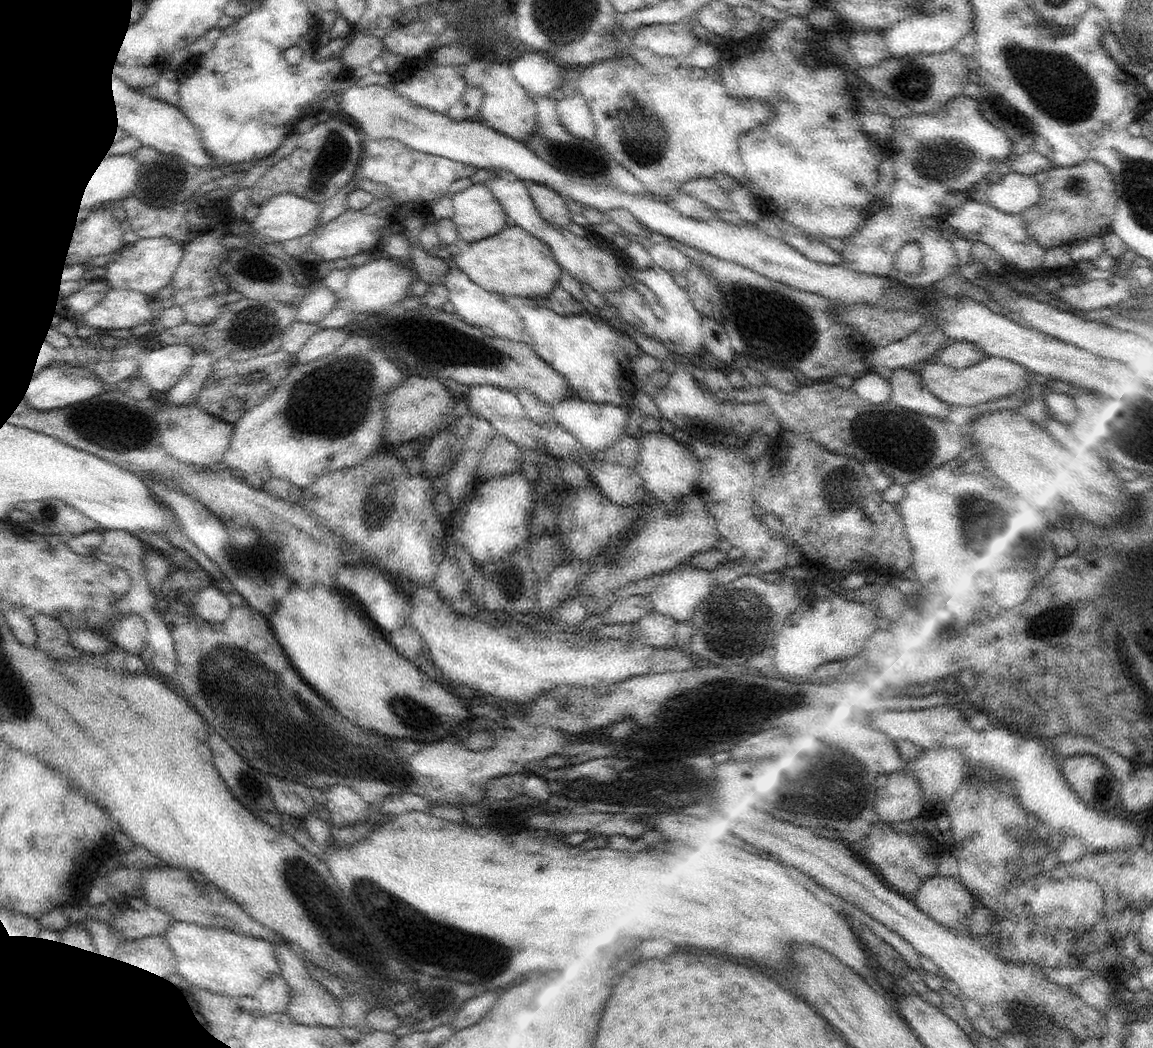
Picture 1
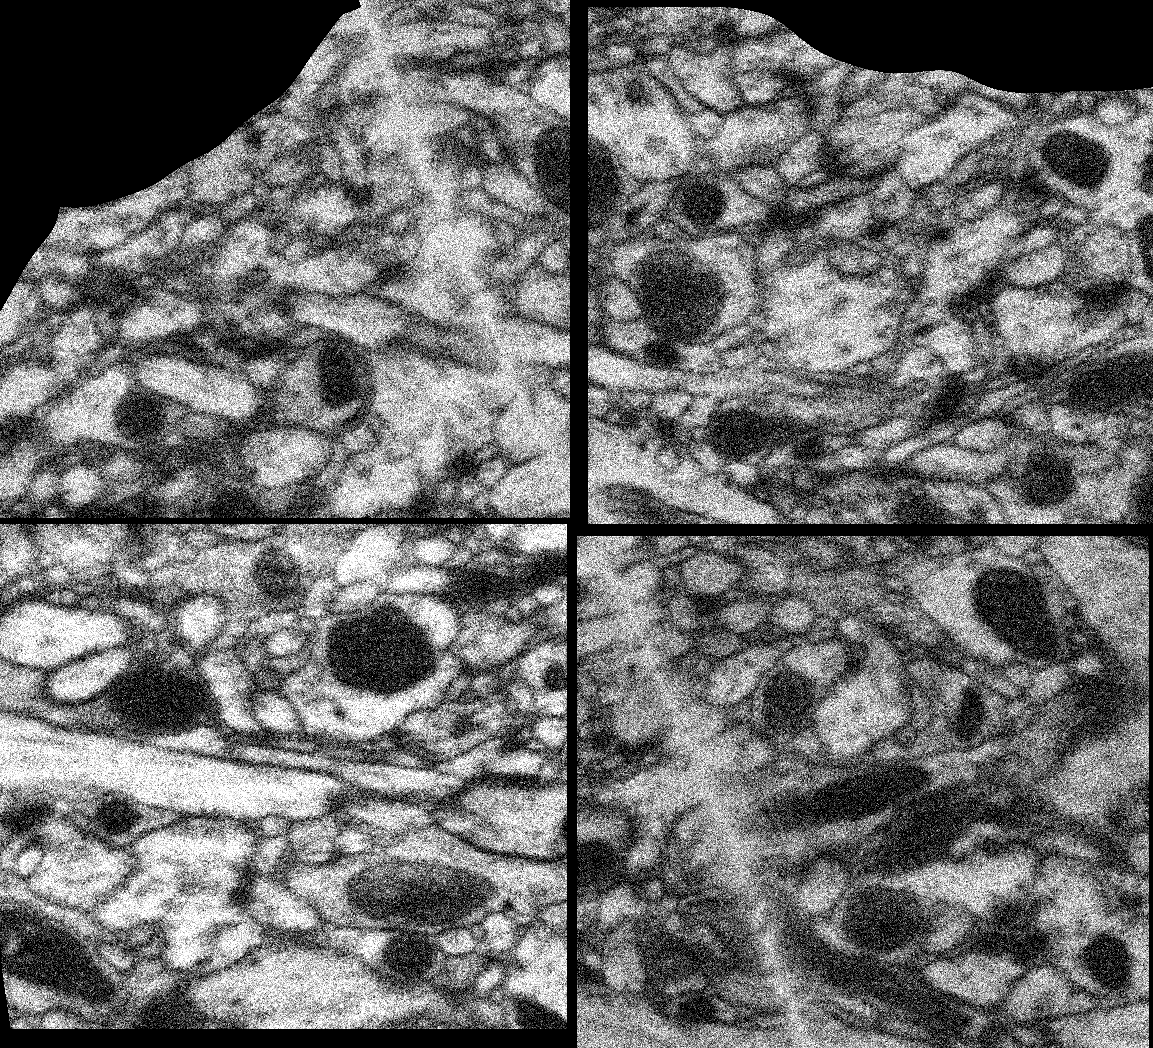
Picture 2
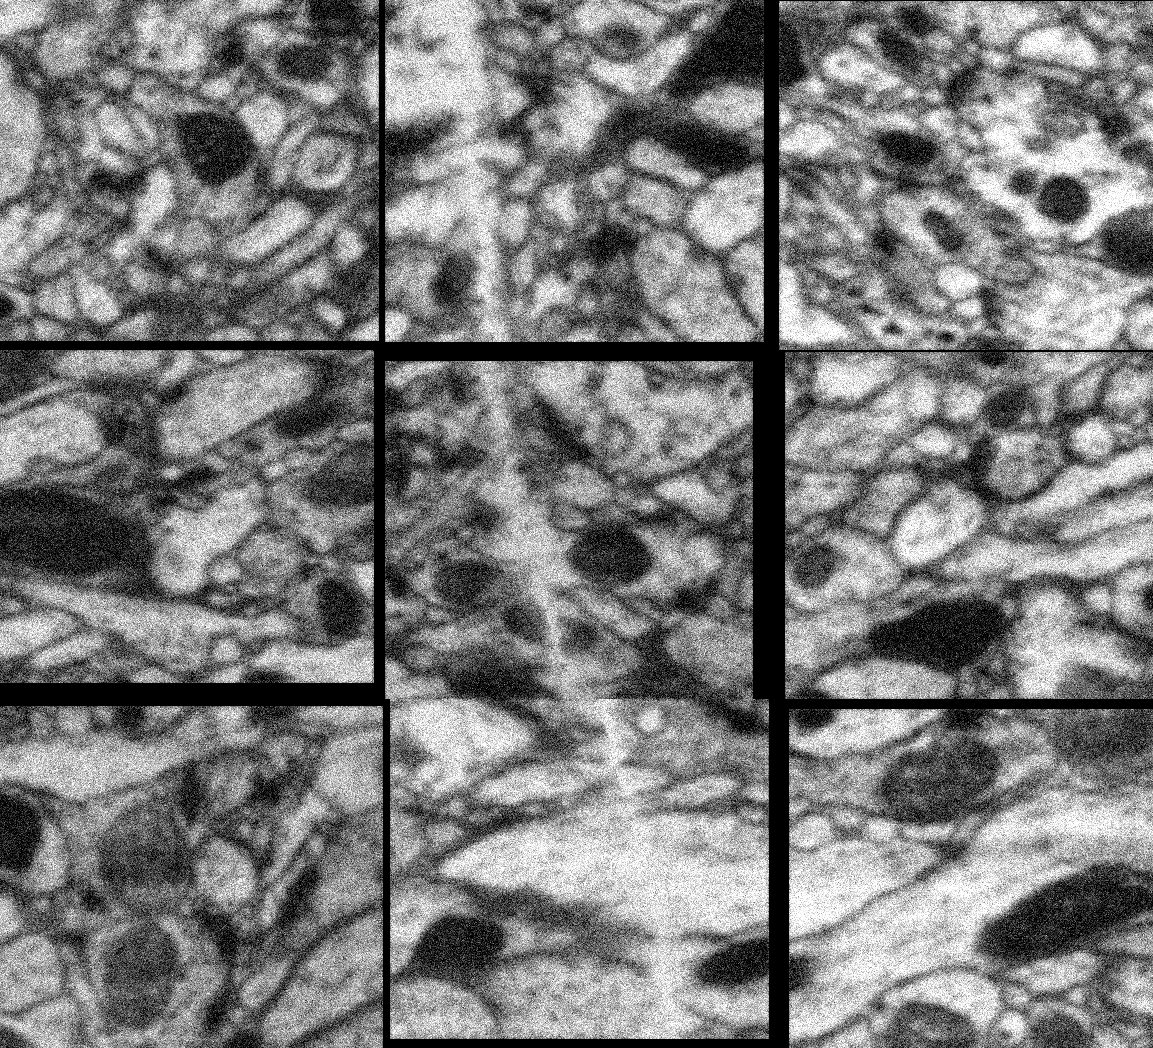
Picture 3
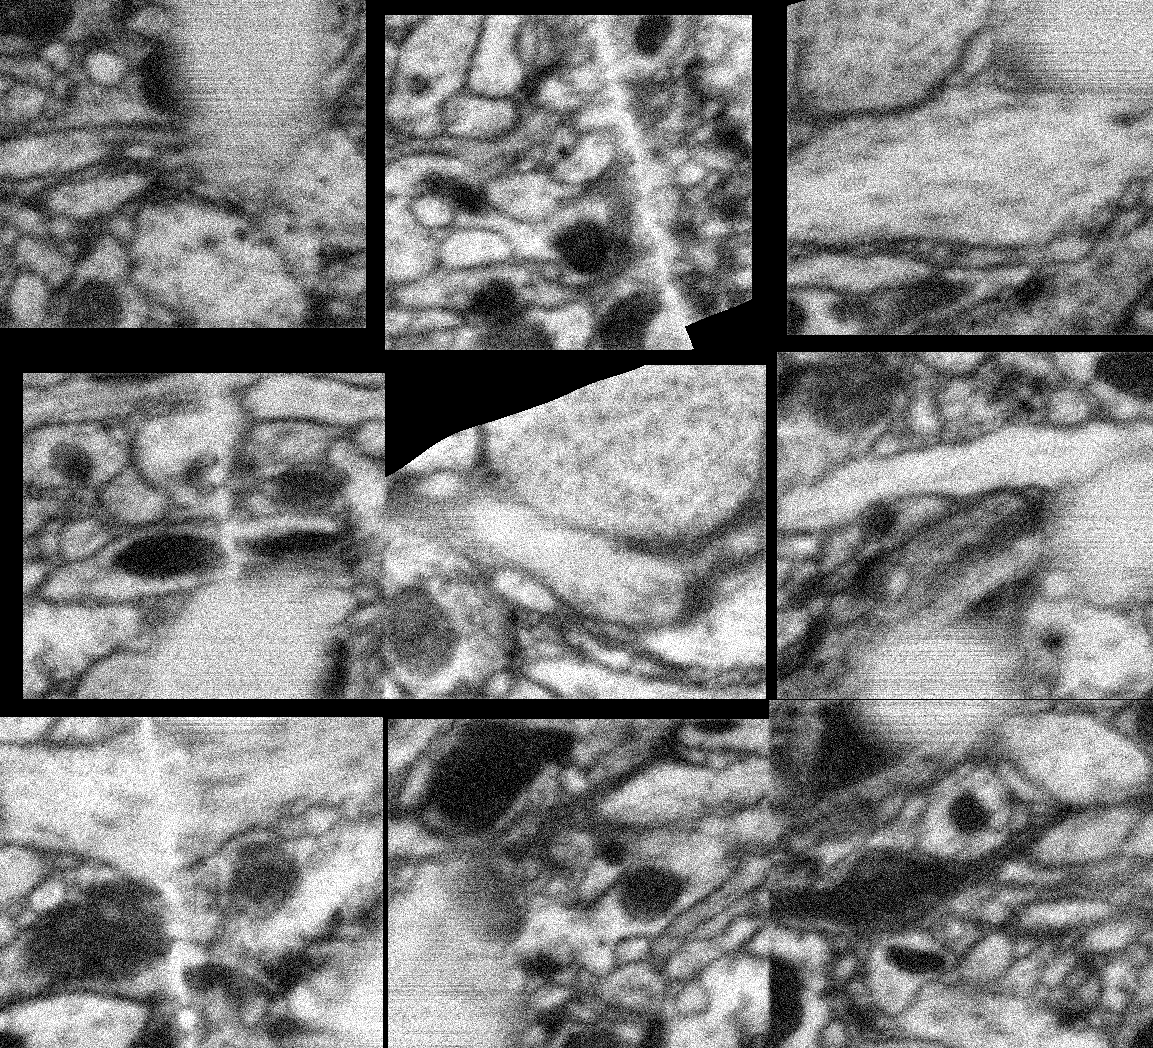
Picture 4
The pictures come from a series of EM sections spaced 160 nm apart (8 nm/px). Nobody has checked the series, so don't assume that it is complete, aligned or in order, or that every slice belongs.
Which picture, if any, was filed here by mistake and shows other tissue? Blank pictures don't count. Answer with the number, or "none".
none

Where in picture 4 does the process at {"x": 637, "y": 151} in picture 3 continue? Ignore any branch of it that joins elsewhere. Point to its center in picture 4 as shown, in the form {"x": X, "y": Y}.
{"x": 433, "y": 209}

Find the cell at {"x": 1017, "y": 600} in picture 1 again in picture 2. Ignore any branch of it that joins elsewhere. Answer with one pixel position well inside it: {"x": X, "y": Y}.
{"x": 1049, "y": 683}

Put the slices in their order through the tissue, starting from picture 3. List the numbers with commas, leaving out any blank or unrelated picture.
3, 4, 1, 2

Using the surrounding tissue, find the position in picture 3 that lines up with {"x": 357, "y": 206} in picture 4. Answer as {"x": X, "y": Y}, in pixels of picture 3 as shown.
{"x": 561, "y": 111}

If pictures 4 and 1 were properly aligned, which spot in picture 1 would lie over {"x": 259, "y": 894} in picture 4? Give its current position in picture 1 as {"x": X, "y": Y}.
{"x": 108, "y": 605}

